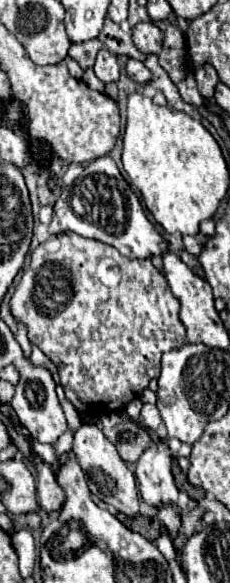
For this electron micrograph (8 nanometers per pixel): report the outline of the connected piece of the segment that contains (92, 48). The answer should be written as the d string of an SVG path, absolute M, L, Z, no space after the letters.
M93 38L93 40L87 40L87 42L73 44L73 46L69 48L69 56L75 58L83 70L87 70L87 68L93 66L95 54L97 54L101 48L103 48L103 44L101 44L97 38Z

